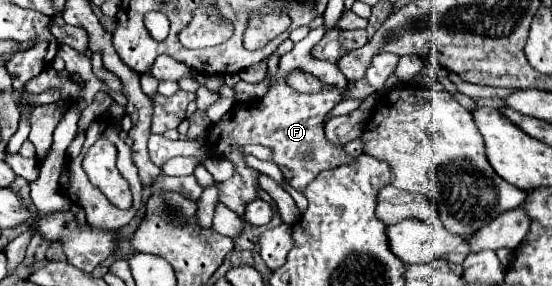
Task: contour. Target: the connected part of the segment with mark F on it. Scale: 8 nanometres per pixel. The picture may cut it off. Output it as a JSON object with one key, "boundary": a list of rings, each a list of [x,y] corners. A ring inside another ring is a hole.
{"boundary":[[[323,26],[311,30],[301,42],[295,44],[295,48],[281,56],[279,62],[279,70],[277,70],[277,78],[273,82],[273,86],[269,88],[269,92],[255,100],[255,102],[237,102],[233,104],[233,108],[215,124],[211,124],[209,134],[207,134],[207,148],[211,152],[211,156],[219,158],[227,158],[229,162],[233,162],[235,172],[231,178],[227,178],[225,182],[219,184],[219,200],[233,210],[235,214],[243,216],[245,214],[245,206],[251,200],[257,200],[257,190],[259,190],[259,172],[251,166],[247,166],[245,162],[245,154],[243,154],[243,146],[247,144],[261,144],[273,150],[271,160],[279,166],[283,178],[287,180],[289,186],[293,186],[295,190],[303,192],[305,186],[323,170],[331,170],[343,164],[353,164],[355,158],[349,156],[345,152],[343,146],[333,144],[325,138],[325,122],[327,122],[327,114],[347,96],[349,92],[349,82],[347,78],[341,74],[341,70],[337,68],[337,64],[331,62],[321,62],[309,56],[311,48],[323,38]],[[293,70],[301,70],[305,74],[317,76],[325,86],[325,90],[317,92],[317,94],[301,94],[295,88],[291,88],[287,84],[287,74],[291,74]]]}

